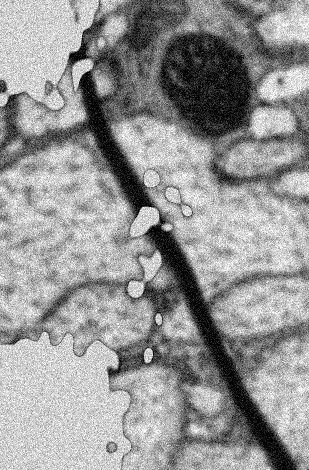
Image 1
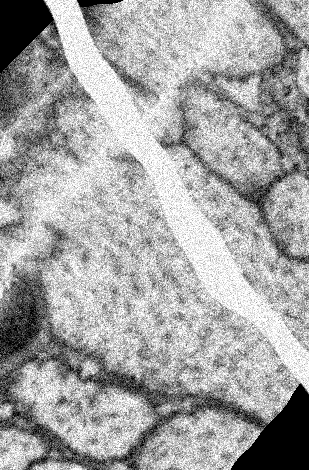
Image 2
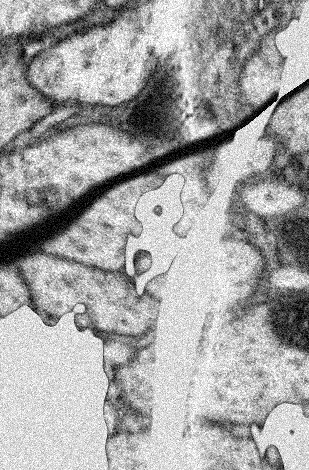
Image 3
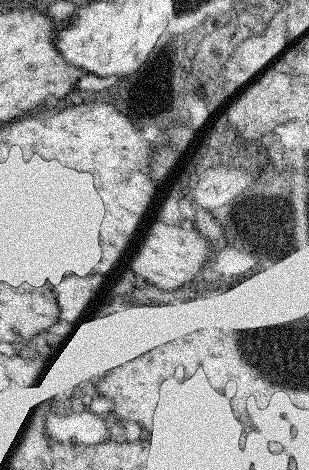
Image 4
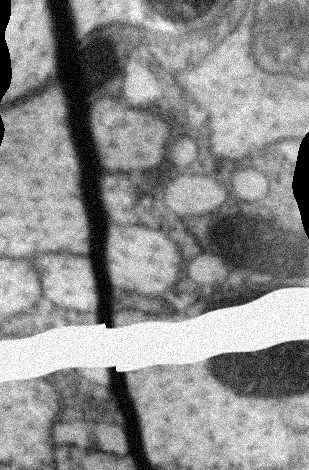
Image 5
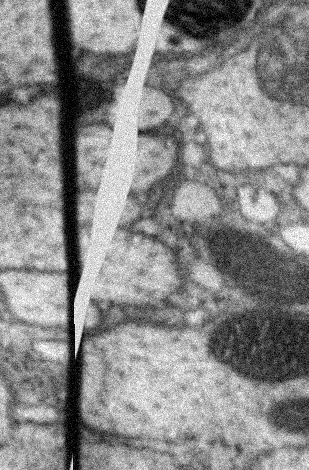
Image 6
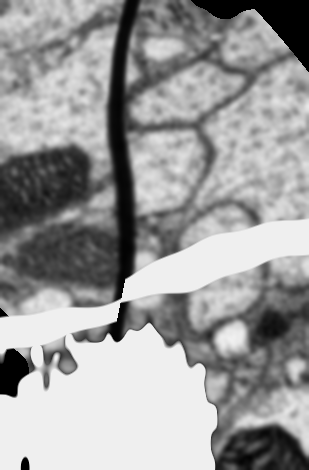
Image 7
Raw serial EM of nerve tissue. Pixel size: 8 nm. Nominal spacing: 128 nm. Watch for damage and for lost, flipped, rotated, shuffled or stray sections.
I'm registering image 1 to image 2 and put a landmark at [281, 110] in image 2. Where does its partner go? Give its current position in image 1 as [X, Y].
[173, 372]

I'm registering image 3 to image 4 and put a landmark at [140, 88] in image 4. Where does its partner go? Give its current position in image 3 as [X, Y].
[127, 110]

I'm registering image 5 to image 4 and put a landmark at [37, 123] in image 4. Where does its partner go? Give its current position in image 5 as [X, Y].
[59, 104]

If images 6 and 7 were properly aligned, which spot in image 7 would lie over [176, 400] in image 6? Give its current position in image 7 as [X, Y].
[55, 106]

